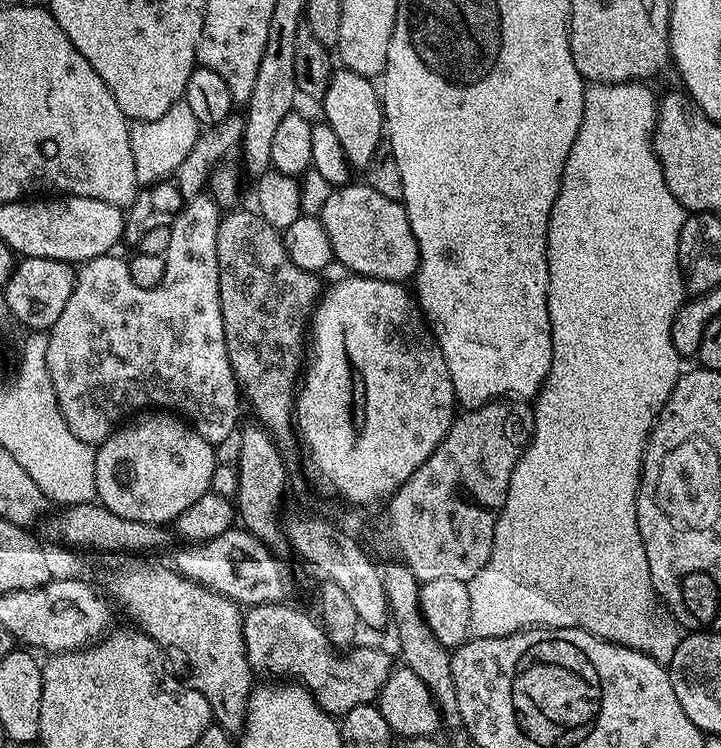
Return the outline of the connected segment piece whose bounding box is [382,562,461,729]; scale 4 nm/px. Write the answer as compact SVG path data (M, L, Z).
M399 562L383 565L382 575L386 586L386 598L390 613L390 624L396 627L396 640L400 643L400 656L403 667L414 670L422 682L426 682L426 690L434 698L434 702L440 708L442 724L445 729L461 727L460 711L458 710L458 694L454 690L454 674L450 663L449 649L444 648L438 638L434 638L434 632L426 622L426 618L420 609L420 585L421 581L414 578L409 568Z

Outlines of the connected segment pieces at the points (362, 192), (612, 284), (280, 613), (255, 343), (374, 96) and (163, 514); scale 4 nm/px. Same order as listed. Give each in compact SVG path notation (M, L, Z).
M349 182L329 192L332 193L325 198L324 205L318 211L318 218L330 238L335 263L340 263L342 267L348 268L344 270L358 276L369 276L375 280L411 281L420 266L420 251L410 230L410 218L403 203L386 198L386 194L378 194L378 190L374 190L367 182Z
M644 82L589 83L584 90L582 126L578 130L578 138L574 138L574 146L570 146L558 198L548 223L548 313L552 327L552 361L548 376L544 379L544 387L534 400L536 429L532 441L518 458L514 474L510 474L510 490L494 530L494 550L490 554L490 562L478 570L473 580L467 581L470 592L468 630L475 638L498 638L524 628L581 628L604 640L645 652L666 666L674 658L674 650L682 632L671 615L662 610L656 593L652 591L650 562L646 562L646 546L642 546L642 534L638 534L636 491L640 488L640 471L644 469L644 448L648 444L648 433L682 374L682 357L678 350L674 350L670 330L674 314L678 314L680 305L686 299L684 275L678 258L678 238L682 234L686 209L680 205L678 198L674 198L674 194L670 194L670 186L666 186L662 166L652 148L658 96L648 86Z
M292 602L278 604L254 604L244 612L244 645L248 661L253 673L281 672L281 677L298 678L313 698L328 711L332 717L343 717L354 706L371 704L379 701L382 686L386 686L386 678L392 673L394 661L380 648L353 647L347 654L341 654L329 643L327 634L315 619L311 620Z
M228 210L220 217L220 225L218 226L218 286L220 287L220 301L222 302L222 326L226 334L226 350L230 358L230 366L236 375L236 387L242 390L243 399L252 407L252 412L257 421L263 424L273 437L281 438L294 428L294 405L296 402L296 394L298 391L298 381L302 376L302 365L306 360L306 329L309 327L312 311L322 295L322 287L320 288L321 277L315 272L307 272L298 266L294 266L294 262L290 262L290 258L286 254L286 246L284 245L284 237L270 223L263 220L259 212L251 210L251 212L232 212L236 210Z
M347 70L333 71L332 81L322 101L323 123L328 124L337 135L338 142L342 142L342 150L353 169L367 169L370 158L374 158L374 150L378 150L386 136L382 96L377 85L375 88L372 84L375 83L362 74Z
M144 410L135 418L121 423L96 448L96 500L122 518L130 518L134 522L167 525L169 522L175 522L182 510L194 506L194 502L198 502L202 494L209 492L216 465L214 445L202 438L202 434L198 434L191 424L167 410Z

